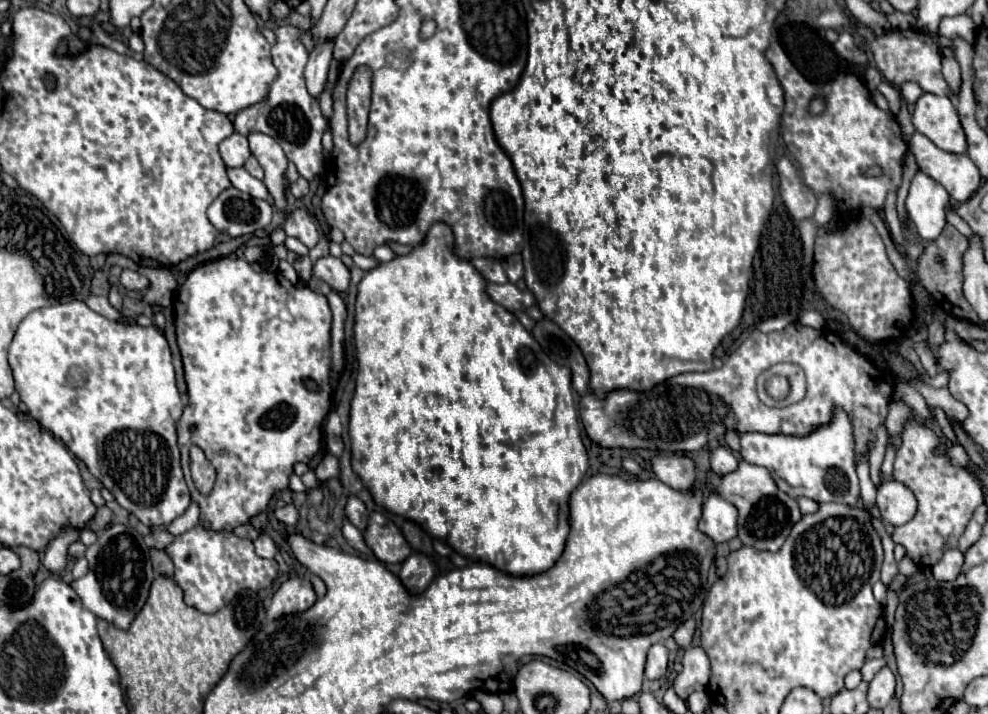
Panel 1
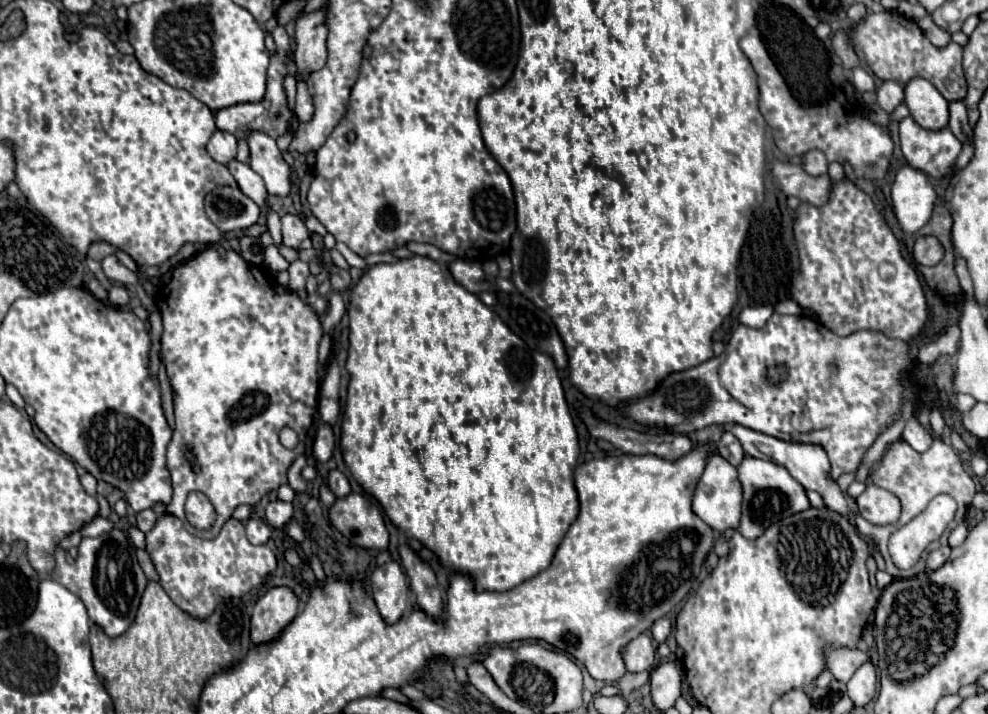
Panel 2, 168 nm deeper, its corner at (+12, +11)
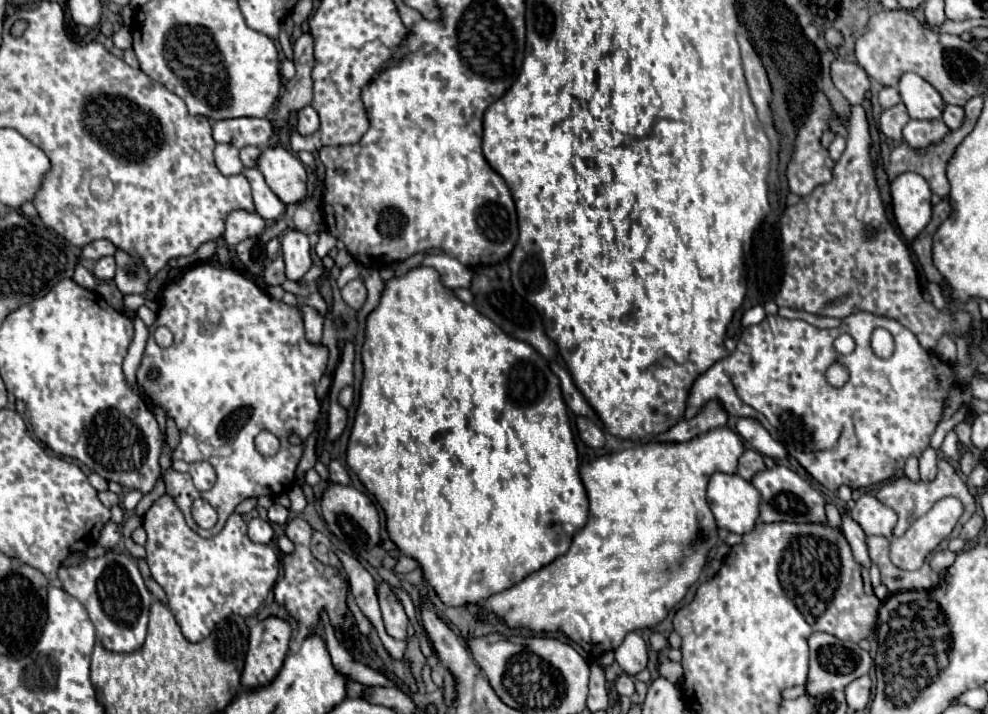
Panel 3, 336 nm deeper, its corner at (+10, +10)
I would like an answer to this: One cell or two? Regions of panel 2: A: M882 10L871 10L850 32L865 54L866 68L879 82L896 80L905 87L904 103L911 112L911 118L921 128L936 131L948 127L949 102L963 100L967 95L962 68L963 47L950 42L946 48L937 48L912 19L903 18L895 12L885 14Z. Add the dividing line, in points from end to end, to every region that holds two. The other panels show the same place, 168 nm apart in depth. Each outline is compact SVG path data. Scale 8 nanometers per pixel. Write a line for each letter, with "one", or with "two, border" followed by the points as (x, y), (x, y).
A: two, border (903, 86), (913, 77), (924, 77), (949, 101)

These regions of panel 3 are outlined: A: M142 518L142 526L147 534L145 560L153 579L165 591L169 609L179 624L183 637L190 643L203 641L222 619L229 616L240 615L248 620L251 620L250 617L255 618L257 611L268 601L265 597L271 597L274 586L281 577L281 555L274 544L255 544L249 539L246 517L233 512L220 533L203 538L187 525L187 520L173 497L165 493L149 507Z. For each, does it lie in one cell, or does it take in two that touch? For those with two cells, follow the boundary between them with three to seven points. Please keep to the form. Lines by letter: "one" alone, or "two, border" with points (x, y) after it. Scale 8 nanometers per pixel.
A: one

